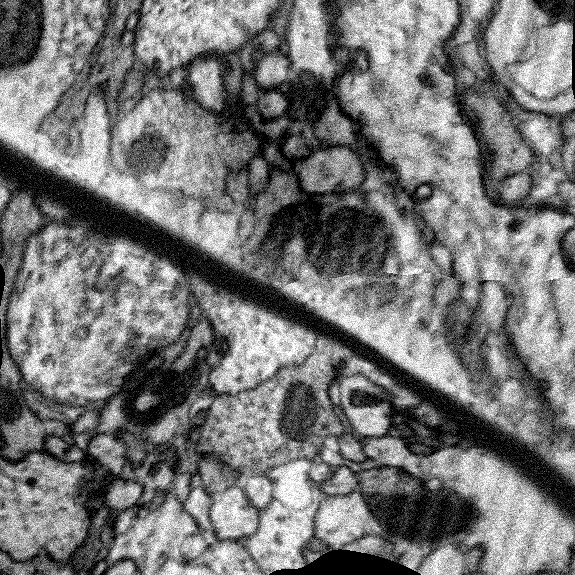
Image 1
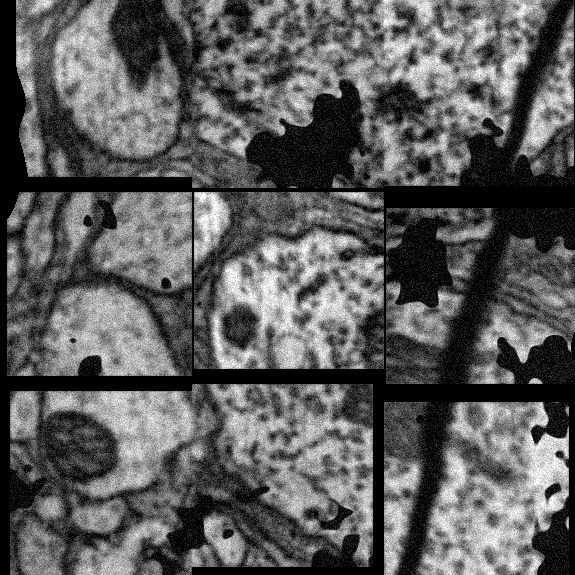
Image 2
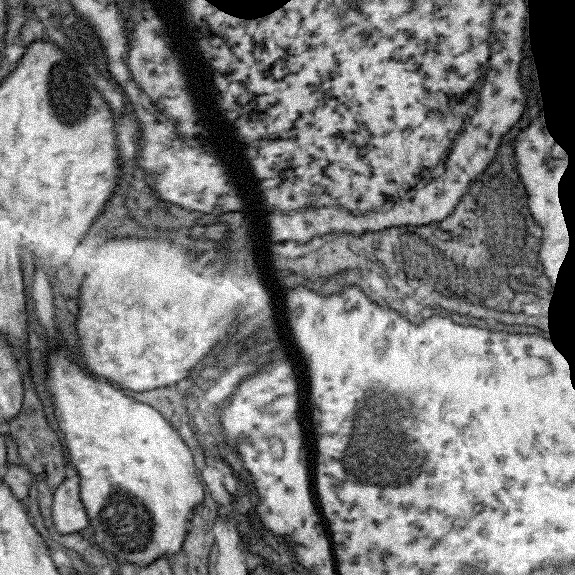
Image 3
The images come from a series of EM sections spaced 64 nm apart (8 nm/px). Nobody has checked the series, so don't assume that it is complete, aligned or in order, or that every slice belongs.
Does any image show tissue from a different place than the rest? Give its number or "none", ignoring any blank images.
1

